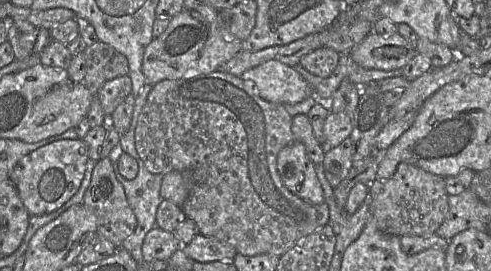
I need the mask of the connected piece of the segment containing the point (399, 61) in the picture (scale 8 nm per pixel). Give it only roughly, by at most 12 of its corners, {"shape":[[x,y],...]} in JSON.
{"shape":[[371,32],[349,54],[365,69],[401,70],[416,48]]}

